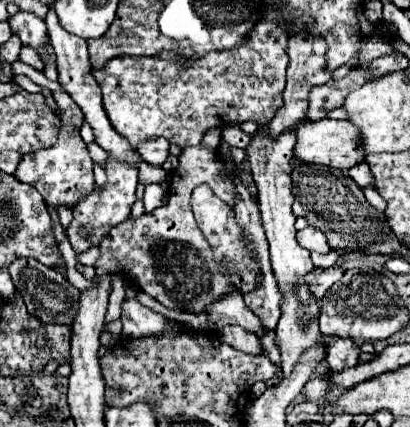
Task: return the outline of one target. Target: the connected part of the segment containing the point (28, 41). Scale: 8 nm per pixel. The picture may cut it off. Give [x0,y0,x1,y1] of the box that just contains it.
[9,12,49,62]

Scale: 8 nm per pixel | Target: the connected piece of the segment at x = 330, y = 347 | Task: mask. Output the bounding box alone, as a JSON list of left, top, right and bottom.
[327,336,359,372]

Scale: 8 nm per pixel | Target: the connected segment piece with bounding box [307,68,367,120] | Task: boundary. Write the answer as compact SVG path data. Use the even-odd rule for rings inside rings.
M351 68L351 72L337 80L337 82L329 82L323 84L321 88L313 88L311 92L311 100L309 100L309 116L311 120L321 120L325 118L327 110L339 108L345 100L345 96L349 92L353 92L355 88L359 88L361 84L367 82L365 76L365 68Z

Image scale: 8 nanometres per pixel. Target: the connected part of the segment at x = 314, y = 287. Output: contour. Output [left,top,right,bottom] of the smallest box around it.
[309,266,343,298]

